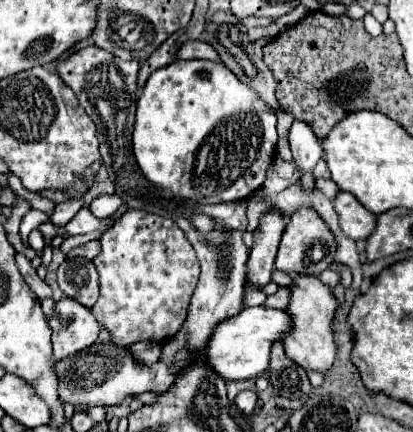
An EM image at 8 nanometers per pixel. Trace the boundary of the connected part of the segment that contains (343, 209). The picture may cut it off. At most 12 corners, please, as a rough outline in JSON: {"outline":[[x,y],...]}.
{"outline":[[338,192],[334,210],[352,240],[366,240],[376,226],[350,192]]}

